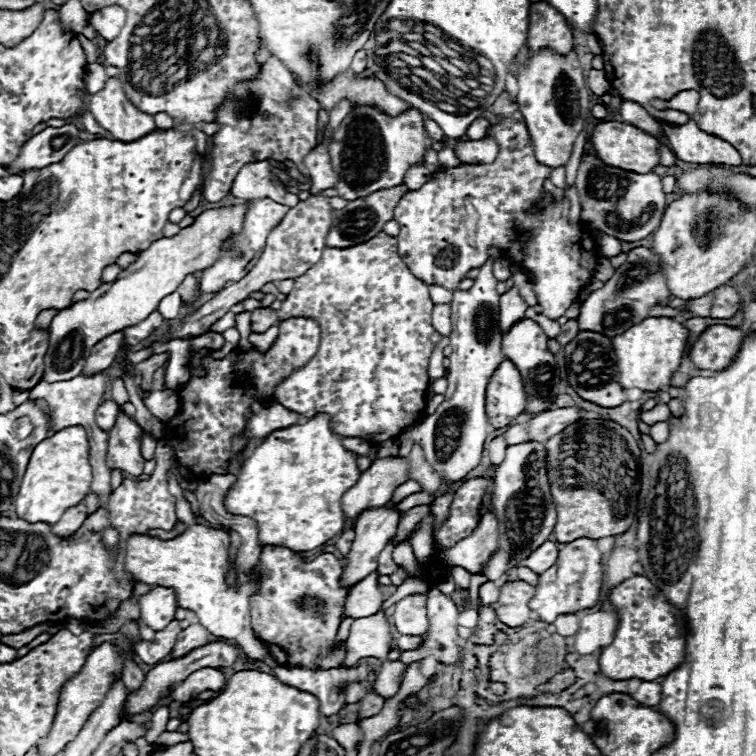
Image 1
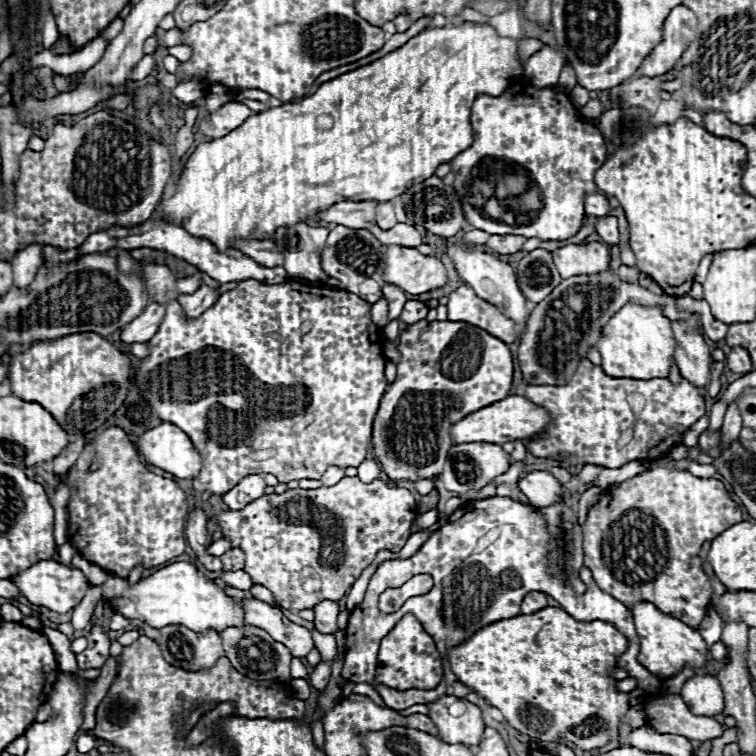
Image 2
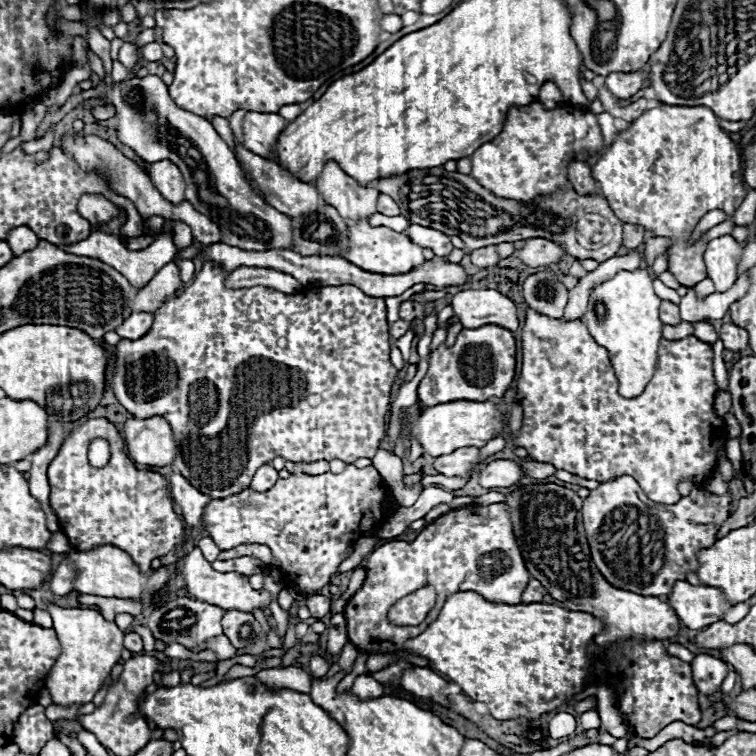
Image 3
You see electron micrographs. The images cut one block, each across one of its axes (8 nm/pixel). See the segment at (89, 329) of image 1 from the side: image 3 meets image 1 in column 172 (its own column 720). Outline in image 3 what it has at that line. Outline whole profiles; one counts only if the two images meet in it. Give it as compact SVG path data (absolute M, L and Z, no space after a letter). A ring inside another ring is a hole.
M730 234L708 242L708 248L704 252L704 262L706 262L708 278L712 278L718 292L726 292L736 282L738 276L736 266L740 254L742 248Z

